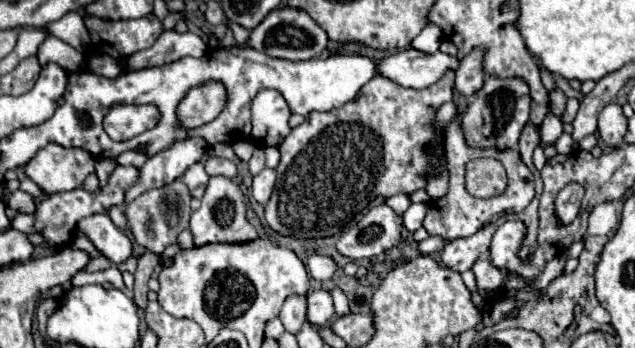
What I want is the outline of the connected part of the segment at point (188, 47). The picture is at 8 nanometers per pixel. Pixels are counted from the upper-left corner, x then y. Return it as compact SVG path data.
M165 30L157 42L141 52L135 52L127 58L129 70L141 70L147 66L163 66L175 60L181 60L185 56L203 56L207 50L207 44L193 32L179 34L175 30Z

